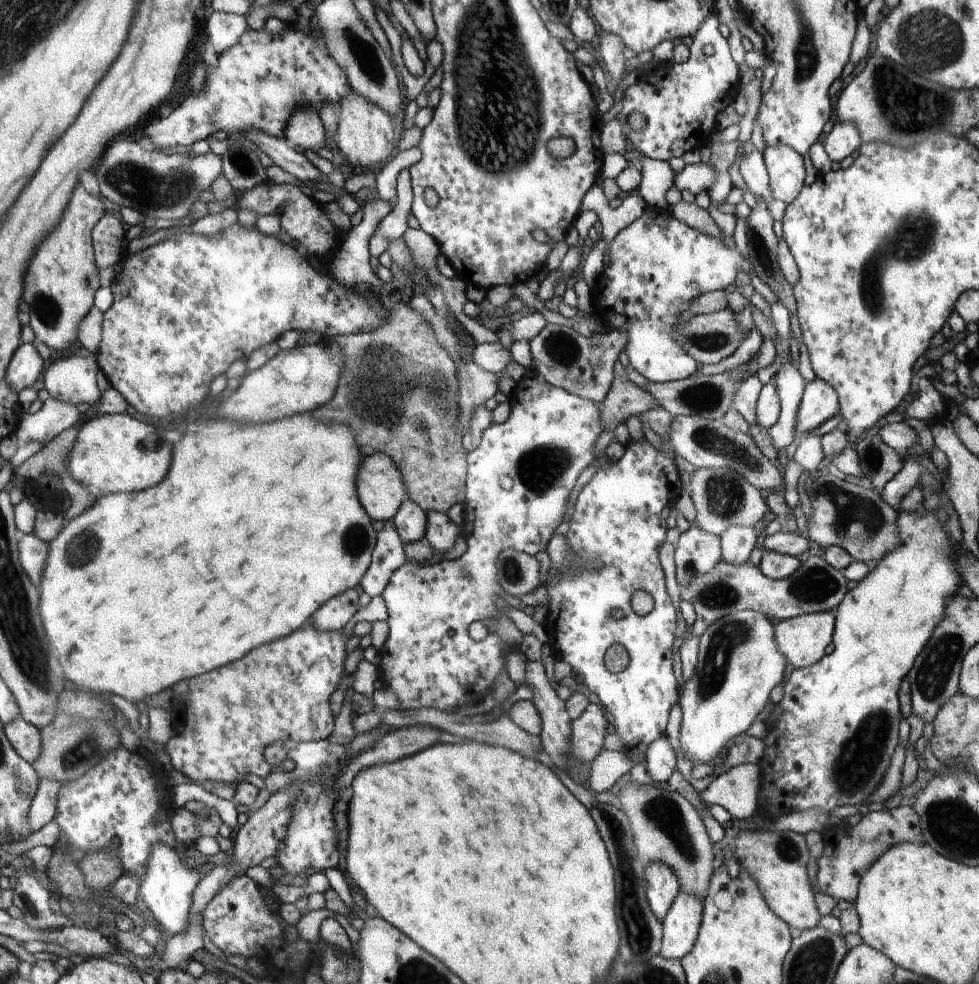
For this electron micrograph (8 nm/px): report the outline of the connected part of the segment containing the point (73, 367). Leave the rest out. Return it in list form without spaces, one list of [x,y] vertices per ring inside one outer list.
[[[94,355],[60,358],[46,369],[44,387],[55,400],[92,408],[101,399],[96,380],[100,370]]]

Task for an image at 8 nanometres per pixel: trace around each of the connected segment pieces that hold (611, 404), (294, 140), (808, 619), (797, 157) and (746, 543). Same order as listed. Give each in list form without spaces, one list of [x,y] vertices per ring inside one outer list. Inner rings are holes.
[[[613,378],[613,384],[602,402],[602,422],[606,424],[606,430],[614,431],[629,417],[657,407],[658,402],[628,378]]]
[[[309,105],[297,107],[283,138],[292,146],[312,150],[317,155],[320,149],[328,145],[319,111]]]
[[[832,610],[802,614],[778,623],[778,650],[789,660],[794,670],[808,668],[826,655],[826,647],[833,642],[834,618]]]
[[[766,146],[762,153],[769,172],[769,186],[772,196],[788,205],[805,188],[803,156],[790,146]]]
[[[732,525],[721,538],[721,559],[728,564],[748,562],[752,550],[758,545],[754,527]]]

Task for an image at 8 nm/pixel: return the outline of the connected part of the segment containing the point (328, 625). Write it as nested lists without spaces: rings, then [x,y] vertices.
[[[357,588],[346,590],[331,601],[327,601],[313,615],[312,626],[316,630],[340,630],[351,625],[353,616],[358,612],[360,590]]]

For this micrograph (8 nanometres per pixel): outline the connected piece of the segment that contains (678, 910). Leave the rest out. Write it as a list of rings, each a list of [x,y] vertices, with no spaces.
[[[680,892],[674,900],[672,906],[668,910],[668,914],[664,916],[661,922],[664,924],[664,938],[661,942],[662,958],[670,960],[682,960],[693,952],[697,938],[700,936],[701,926],[704,920],[704,903],[696,896],[690,896],[686,892]]]

